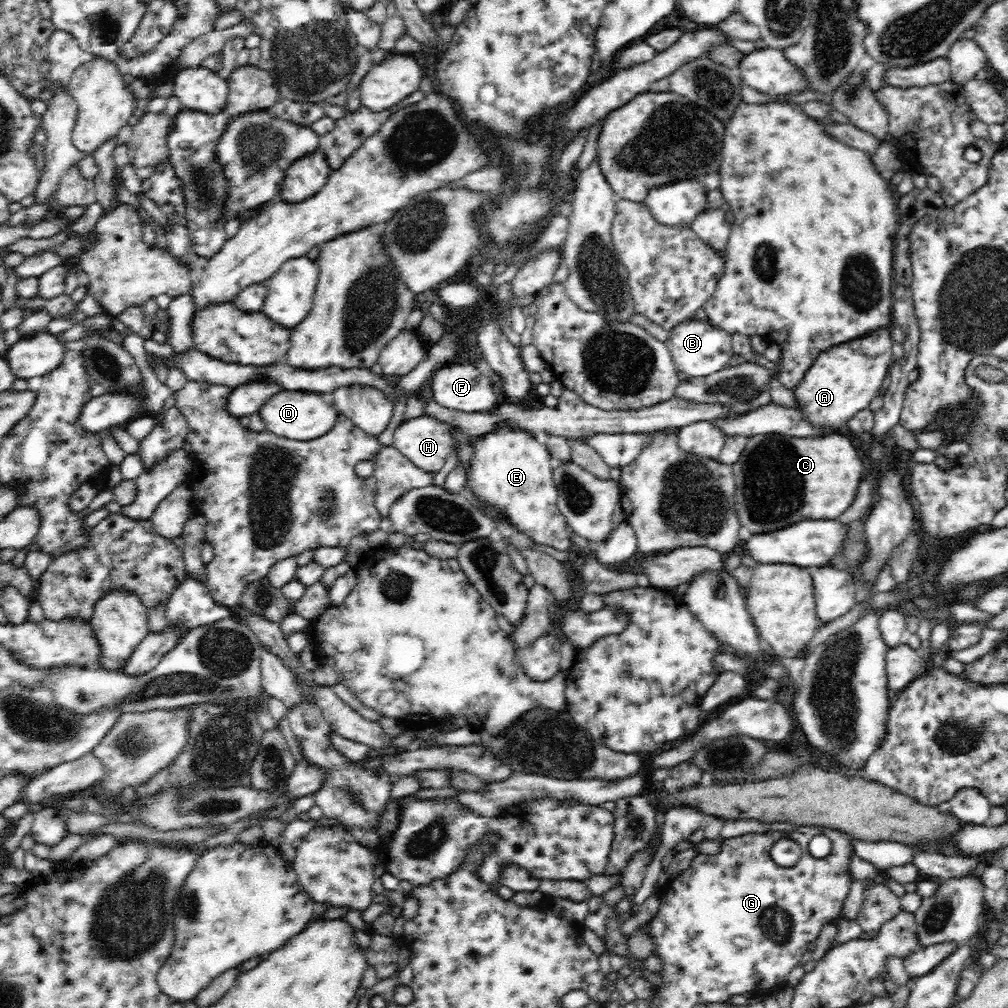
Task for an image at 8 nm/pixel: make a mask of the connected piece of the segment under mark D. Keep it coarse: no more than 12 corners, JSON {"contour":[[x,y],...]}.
{"contour":[[272,394],[257,412],[277,437],[311,441],[339,413],[325,394]]}

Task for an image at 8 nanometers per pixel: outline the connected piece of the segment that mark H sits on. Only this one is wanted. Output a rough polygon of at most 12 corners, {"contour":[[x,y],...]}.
{"contour":[[428,415],[403,421],[393,445],[426,473],[455,448],[448,425]]}

